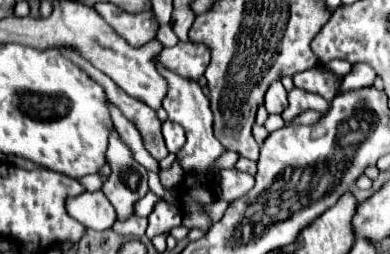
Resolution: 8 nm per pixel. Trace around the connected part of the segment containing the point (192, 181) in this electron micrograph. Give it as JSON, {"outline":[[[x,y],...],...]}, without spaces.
{"outline":[[[154,57],[152,61],[154,61],[156,69],[162,73],[162,77],[168,83],[168,95],[164,97],[164,109],[168,113],[168,119],[174,121],[174,123],[180,123],[184,127],[184,131],[186,131],[186,145],[176,155],[176,161],[180,163],[180,167],[184,171],[184,177],[186,177],[178,185],[178,199],[180,199],[180,205],[182,205],[182,211],[184,211],[182,225],[186,229],[200,229],[200,231],[208,233],[210,227],[212,227],[212,219],[204,211],[204,207],[216,201],[212,169],[216,167],[216,161],[220,159],[220,155],[226,149],[214,137],[214,131],[212,131],[212,109],[210,109],[208,97],[202,93],[202,87],[198,87],[196,83],[192,83],[186,77],[180,77],[178,73],[162,67],[158,63],[158,57]]]}

